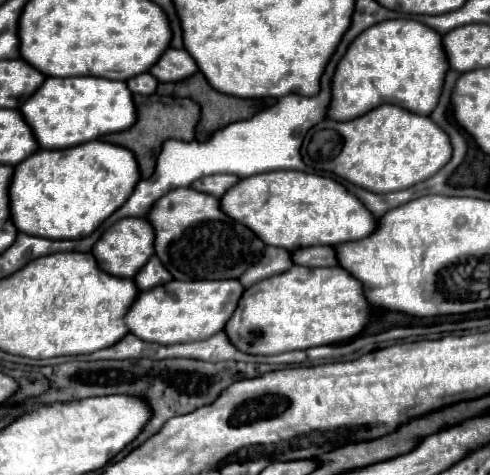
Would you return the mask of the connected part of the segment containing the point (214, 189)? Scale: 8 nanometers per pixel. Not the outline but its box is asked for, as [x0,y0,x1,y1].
[190,174,240,198]

